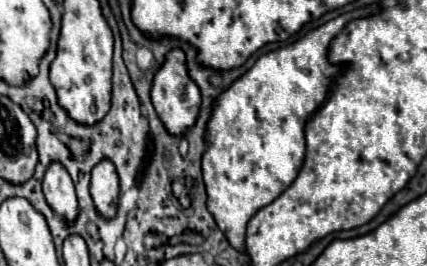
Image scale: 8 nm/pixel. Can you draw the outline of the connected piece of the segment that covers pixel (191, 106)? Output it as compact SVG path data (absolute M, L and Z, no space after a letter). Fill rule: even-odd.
M171 50L167 54L163 68L153 78L151 100L153 100L153 106L155 106L159 118L161 118L163 126L167 128L169 134L181 136L181 134L185 134L185 130L189 130L195 124L199 108L201 108L201 94L197 90L197 84L187 74L185 54L181 50Z

